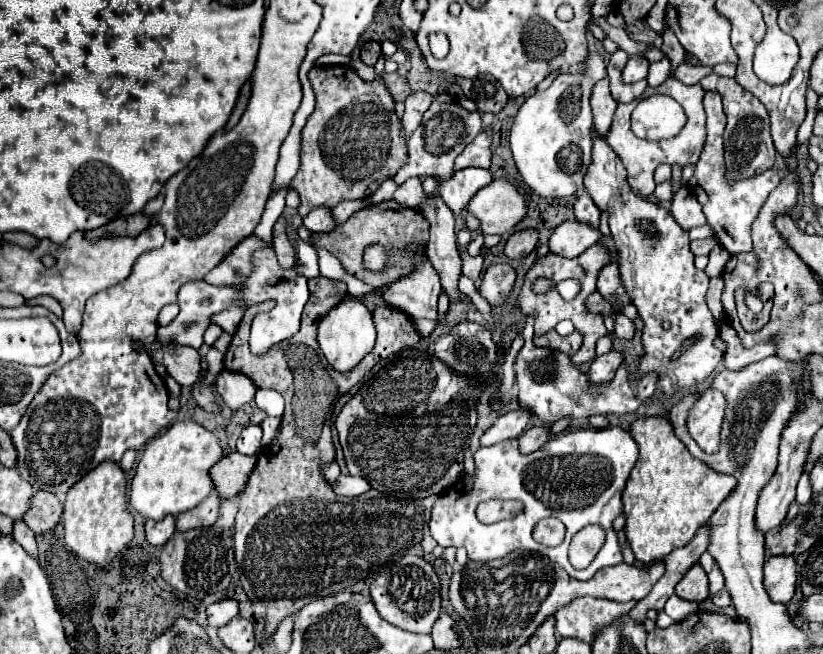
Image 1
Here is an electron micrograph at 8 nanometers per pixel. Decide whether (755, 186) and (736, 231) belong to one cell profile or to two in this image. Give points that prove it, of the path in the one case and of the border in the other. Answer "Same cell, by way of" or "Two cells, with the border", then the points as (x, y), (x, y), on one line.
Same cell, by way of (747, 209)

